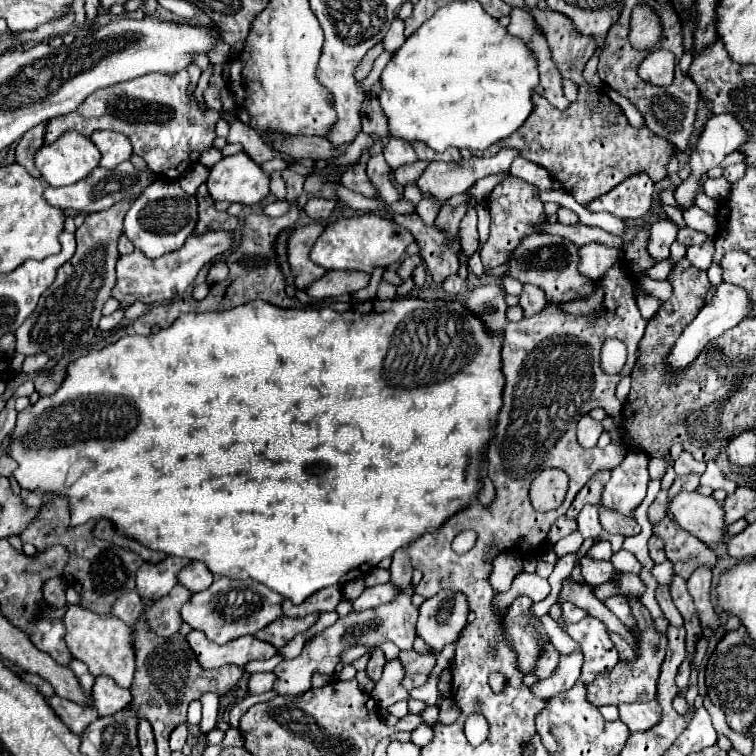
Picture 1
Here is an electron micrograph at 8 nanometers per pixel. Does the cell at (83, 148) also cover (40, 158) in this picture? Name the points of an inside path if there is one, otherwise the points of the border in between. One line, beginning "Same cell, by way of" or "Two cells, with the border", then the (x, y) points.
Same cell, by way of (61, 161), (41, 157)

